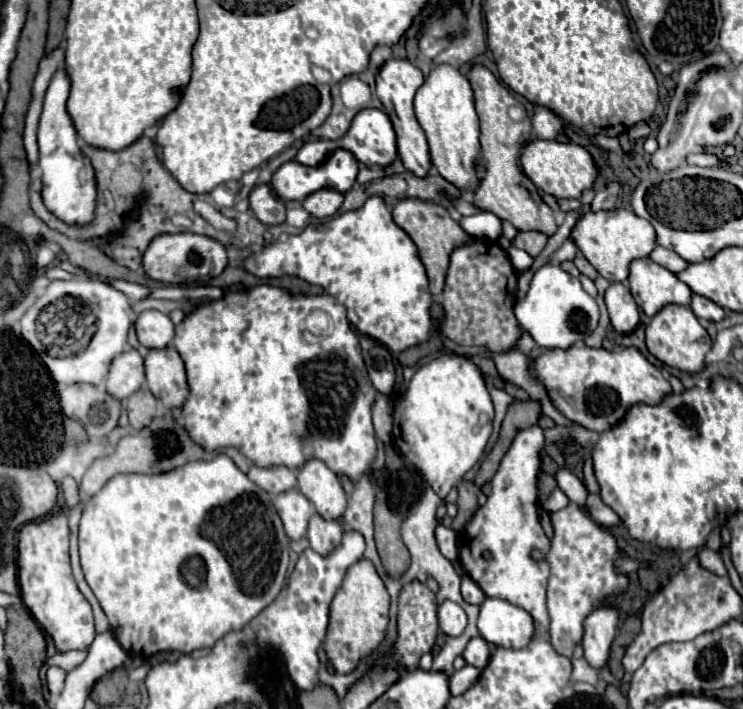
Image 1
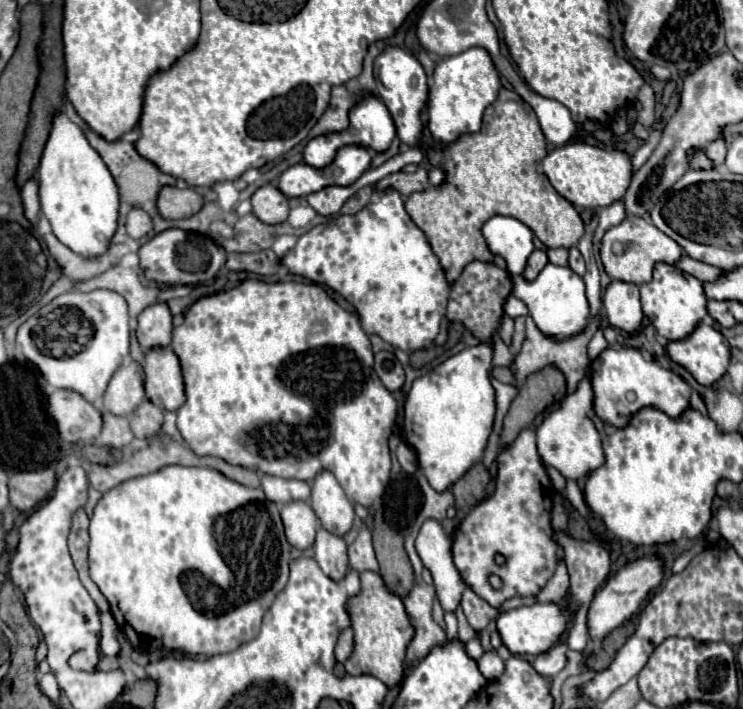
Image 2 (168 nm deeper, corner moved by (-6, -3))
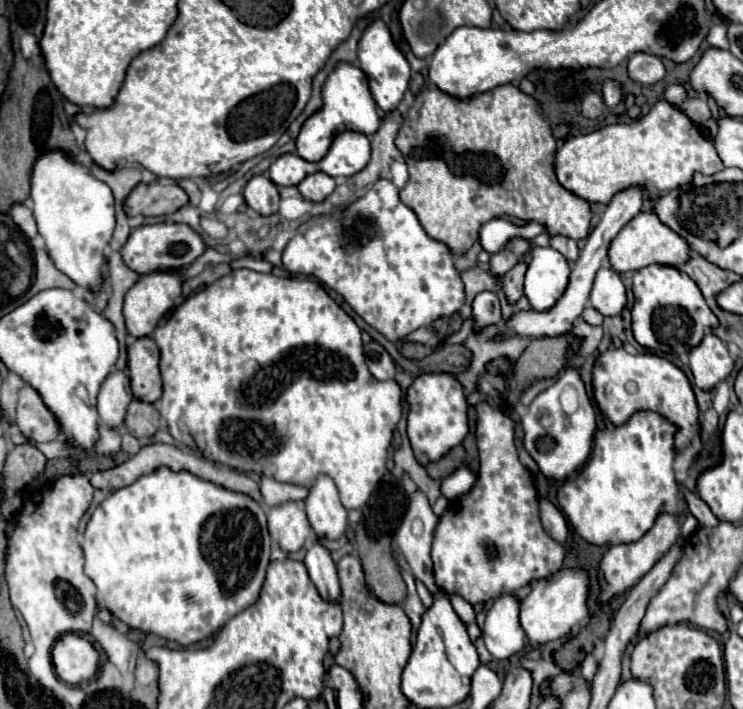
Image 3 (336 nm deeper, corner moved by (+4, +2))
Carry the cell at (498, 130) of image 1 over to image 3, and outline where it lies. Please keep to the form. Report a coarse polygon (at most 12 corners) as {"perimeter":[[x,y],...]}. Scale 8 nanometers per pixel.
{"perimeter":[[513,84],[427,86],[401,200],[453,254],[501,214],[589,234],[557,140]]}

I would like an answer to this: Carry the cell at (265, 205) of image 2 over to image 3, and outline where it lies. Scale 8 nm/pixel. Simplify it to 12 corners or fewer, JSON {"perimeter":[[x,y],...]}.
{"perimeter":[[253,176],[243,190],[249,208],[263,216],[279,210],[279,188]]}

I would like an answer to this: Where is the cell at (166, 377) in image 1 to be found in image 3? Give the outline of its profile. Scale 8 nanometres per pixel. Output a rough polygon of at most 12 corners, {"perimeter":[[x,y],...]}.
{"perimeter":[[149,338],[129,346],[135,398],[157,402],[163,382],[159,348]]}

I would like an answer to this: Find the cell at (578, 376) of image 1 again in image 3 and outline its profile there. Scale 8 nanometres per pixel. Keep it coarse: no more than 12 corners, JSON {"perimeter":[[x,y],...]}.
{"perimeter":[[603,352],[601,412],[625,424],[651,410],[677,426],[675,454],[699,432],[687,376],[655,354]]}

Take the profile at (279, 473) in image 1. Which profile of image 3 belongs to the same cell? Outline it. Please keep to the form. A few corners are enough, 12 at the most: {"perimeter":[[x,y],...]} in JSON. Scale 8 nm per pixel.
{"perimeter":[[263,476],[261,494],[267,506],[305,500],[303,486]]}

